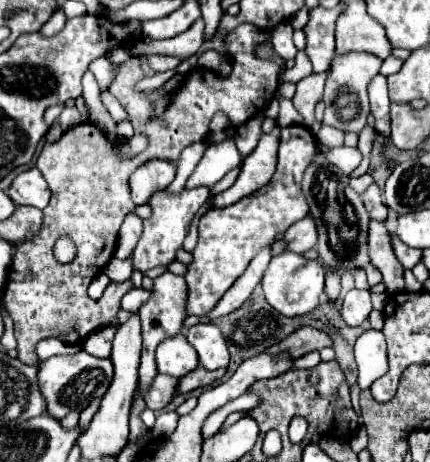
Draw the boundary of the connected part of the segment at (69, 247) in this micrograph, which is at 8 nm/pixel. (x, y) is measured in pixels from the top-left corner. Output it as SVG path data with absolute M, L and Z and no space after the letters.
M60 238L54 246L54 254L56 254L58 262L70 262L76 256L76 248L68 238Z

